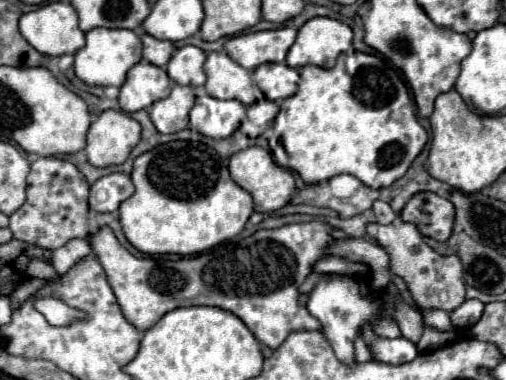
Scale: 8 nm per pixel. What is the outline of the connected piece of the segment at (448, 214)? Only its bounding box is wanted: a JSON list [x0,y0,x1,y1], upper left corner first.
[401,192,455,242]

